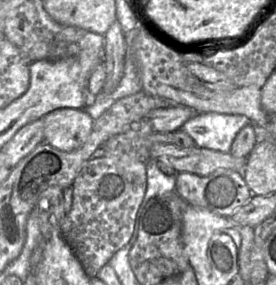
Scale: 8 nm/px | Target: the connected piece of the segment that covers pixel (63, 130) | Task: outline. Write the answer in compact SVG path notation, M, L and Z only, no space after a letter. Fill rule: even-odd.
M70 107L55 109L42 118L44 141L65 152L73 151L86 142L94 121L86 108Z

